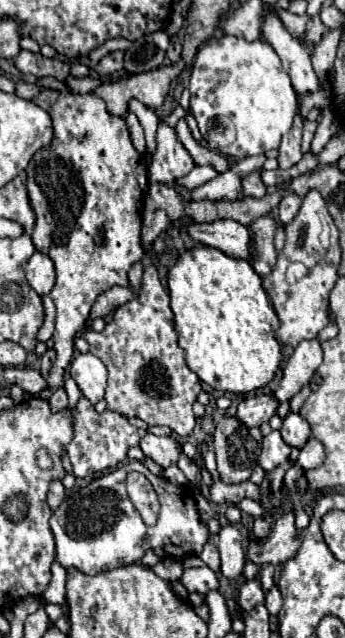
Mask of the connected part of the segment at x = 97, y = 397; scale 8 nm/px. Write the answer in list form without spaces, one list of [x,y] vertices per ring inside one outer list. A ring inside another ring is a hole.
[[[93,353],[75,355],[69,365],[69,375],[79,385],[83,397],[87,397],[93,405],[103,399],[107,387],[107,369]]]

